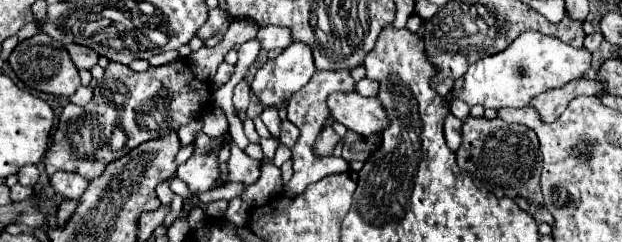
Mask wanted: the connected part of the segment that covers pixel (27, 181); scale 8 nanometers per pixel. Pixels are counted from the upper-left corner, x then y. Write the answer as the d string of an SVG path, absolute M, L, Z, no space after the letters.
M24 165L24 169L18 171L18 181L20 181L20 185L34 187L38 183L38 169L36 169L36 165Z

